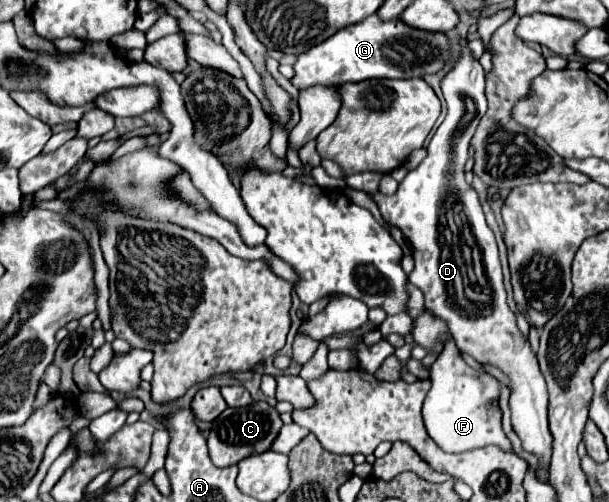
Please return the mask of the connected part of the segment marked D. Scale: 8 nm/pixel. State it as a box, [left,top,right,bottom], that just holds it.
[374,38,552,484]

